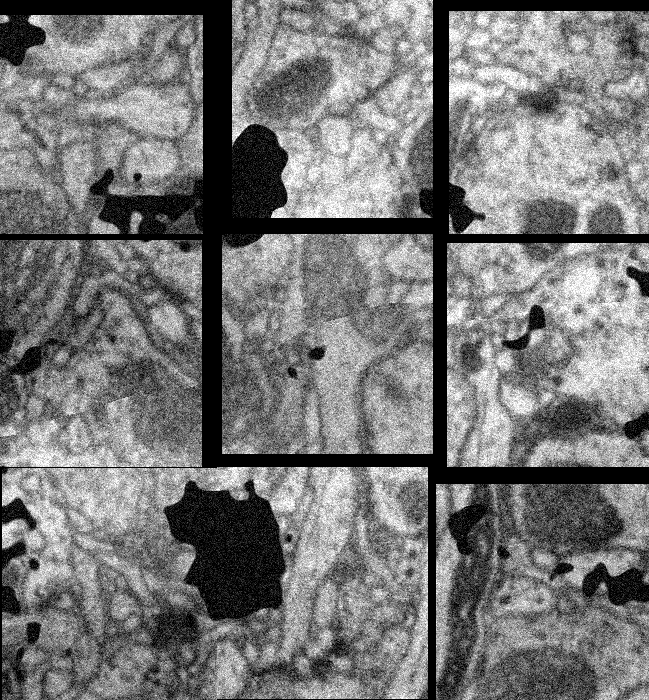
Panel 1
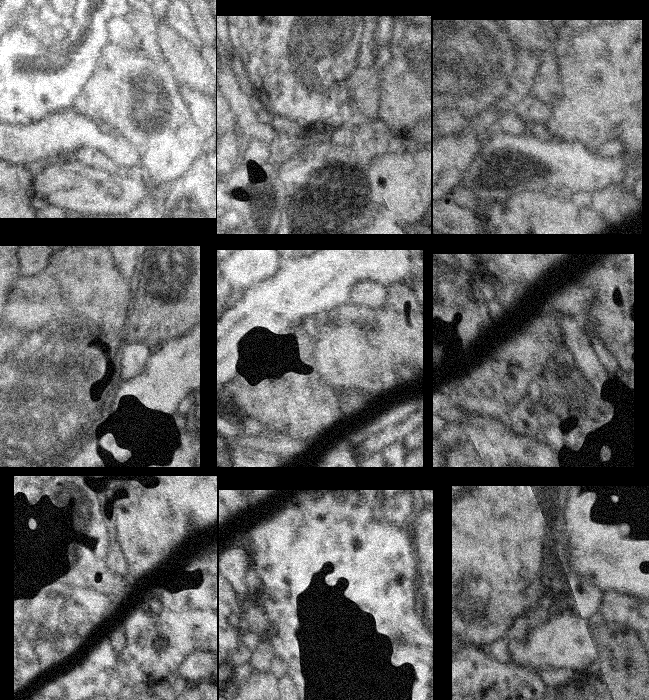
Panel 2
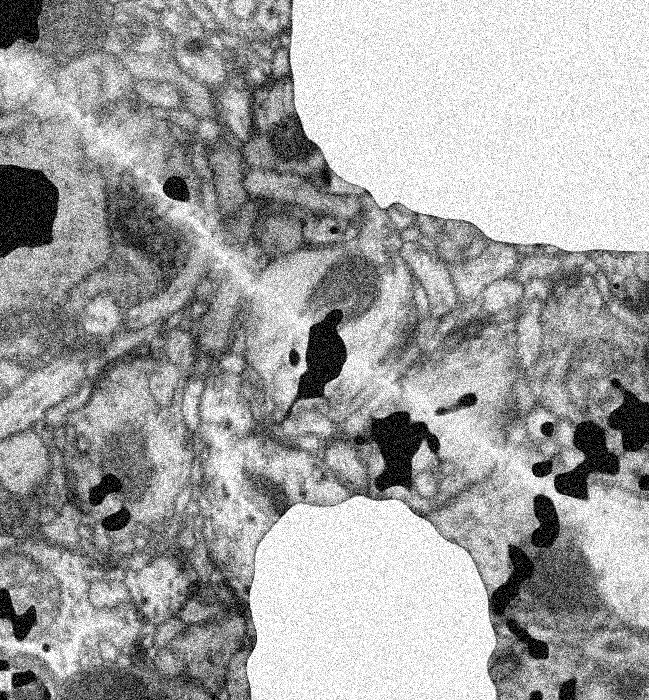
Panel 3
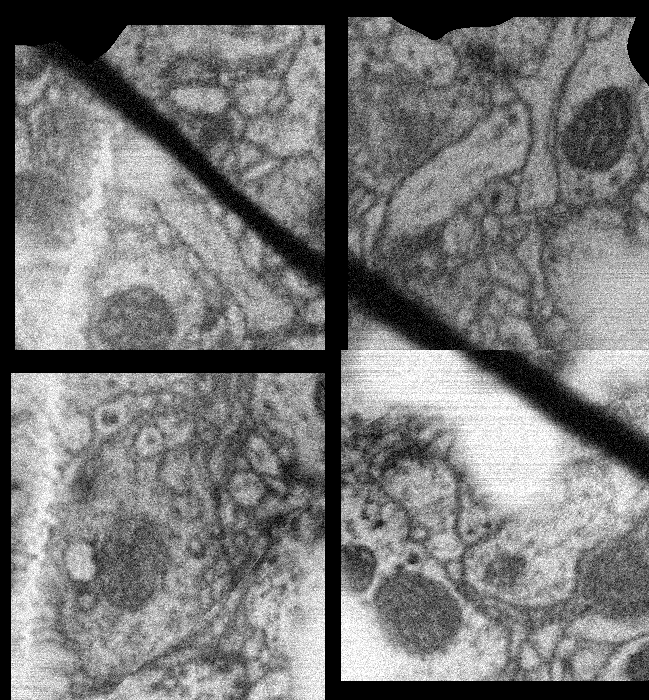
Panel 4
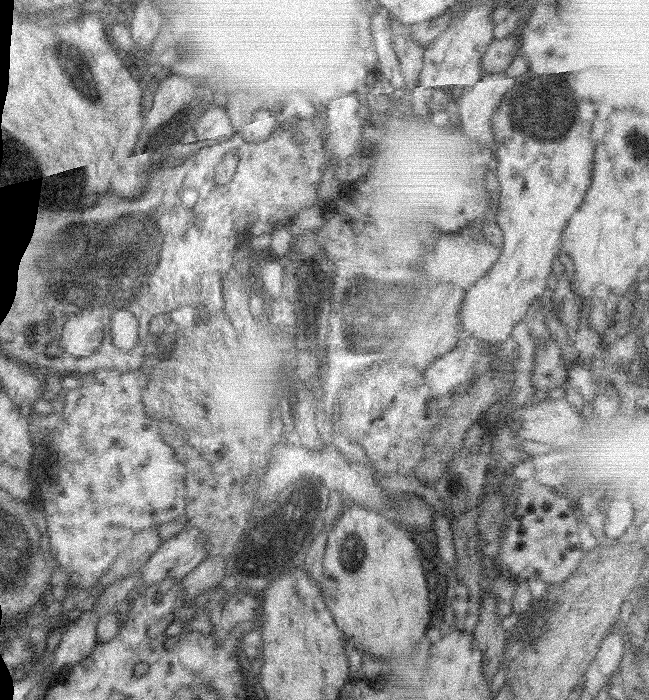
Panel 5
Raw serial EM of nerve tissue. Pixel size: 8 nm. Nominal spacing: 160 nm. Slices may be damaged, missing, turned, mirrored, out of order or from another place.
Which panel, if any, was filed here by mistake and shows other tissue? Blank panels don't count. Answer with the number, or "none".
5

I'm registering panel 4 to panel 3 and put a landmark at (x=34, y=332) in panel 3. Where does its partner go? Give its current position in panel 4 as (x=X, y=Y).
(x=20, y=468)

